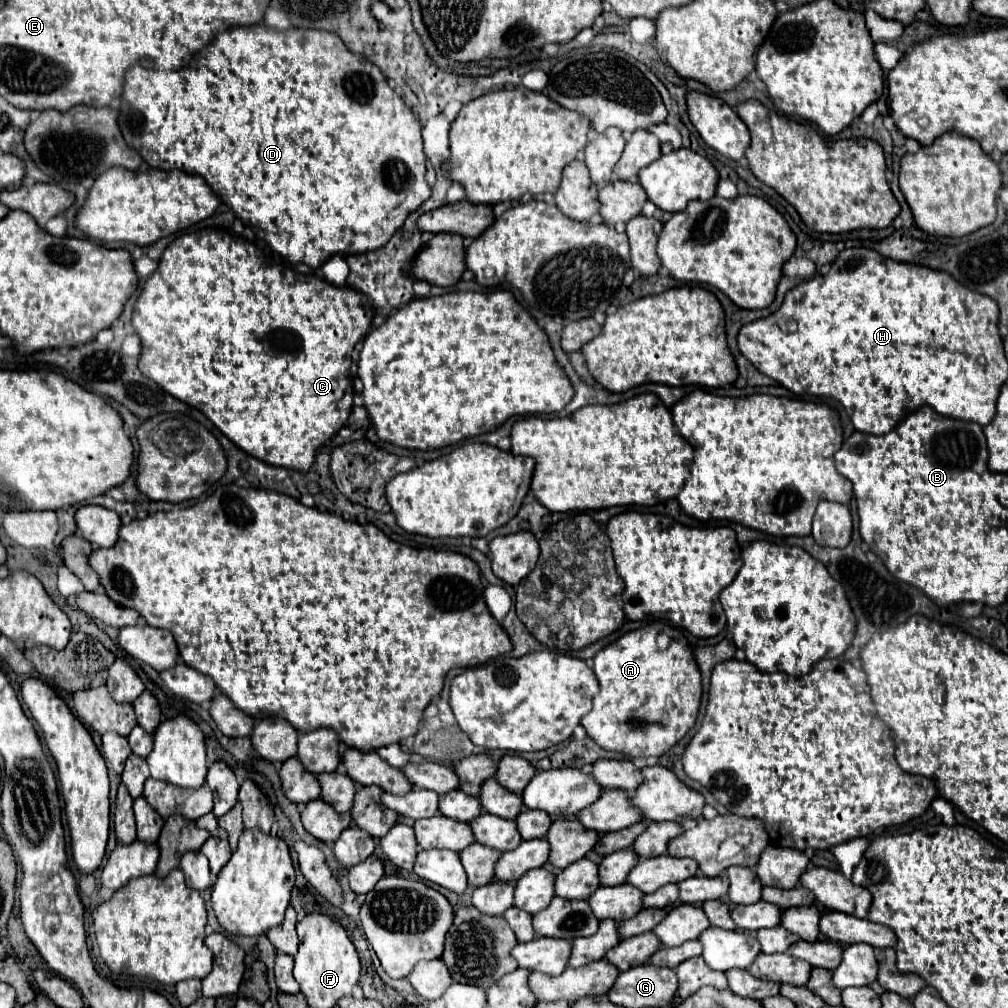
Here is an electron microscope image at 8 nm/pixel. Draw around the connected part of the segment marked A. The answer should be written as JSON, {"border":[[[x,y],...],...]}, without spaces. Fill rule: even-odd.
{"border":[[[653,622],[627,632],[625,636],[621,636],[613,644],[607,644],[595,654],[593,672],[599,680],[601,690],[593,698],[591,712],[581,718],[581,726],[587,730],[587,736],[593,738],[603,750],[623,752],[633,758],[659,758],[695,724],[701,702],[701,674],[695,664],[693,652],[679,628],[667,622]]]}

